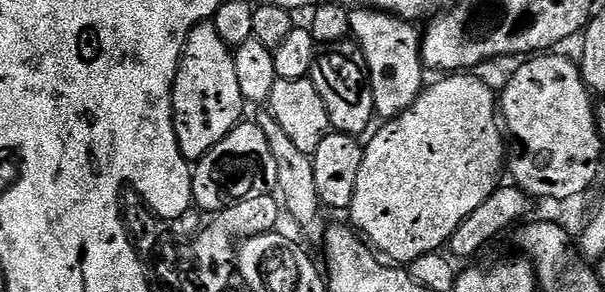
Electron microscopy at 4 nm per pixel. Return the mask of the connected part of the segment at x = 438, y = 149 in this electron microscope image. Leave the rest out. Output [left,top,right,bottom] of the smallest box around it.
[348,73,504,265]

